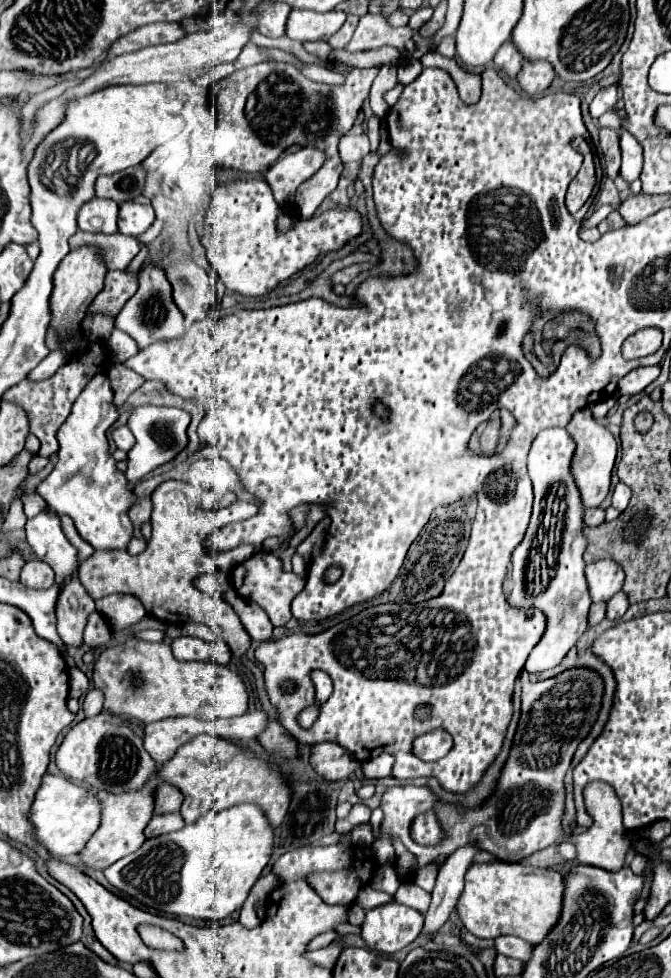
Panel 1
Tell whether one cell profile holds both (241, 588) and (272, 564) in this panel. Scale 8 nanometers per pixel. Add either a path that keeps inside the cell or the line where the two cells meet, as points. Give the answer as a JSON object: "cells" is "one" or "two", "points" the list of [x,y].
{"cells":"one","points":[[249,585],[254,577],[273,571]]}

